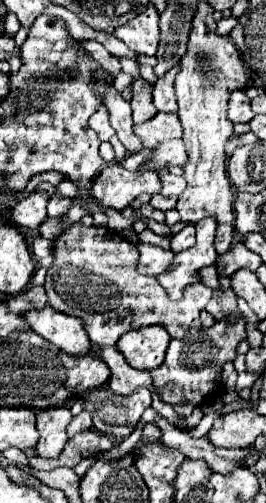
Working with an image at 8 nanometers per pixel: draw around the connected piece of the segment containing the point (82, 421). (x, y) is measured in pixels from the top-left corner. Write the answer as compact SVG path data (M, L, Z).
M81 412L79 416L75 416L71 420L71 424L67 426L67 436L73 436L77 432L83 432L83 430L89 430L91 428L91 414L89 412Z

